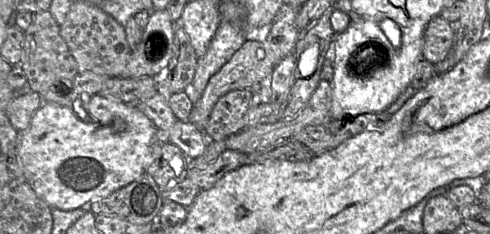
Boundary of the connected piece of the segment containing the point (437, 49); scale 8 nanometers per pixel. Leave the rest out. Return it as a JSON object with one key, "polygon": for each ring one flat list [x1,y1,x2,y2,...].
{"polygon":[[433,17,425,27,422,44,422,58,437,64,450,52,455,38,454,24,442,18]]}

